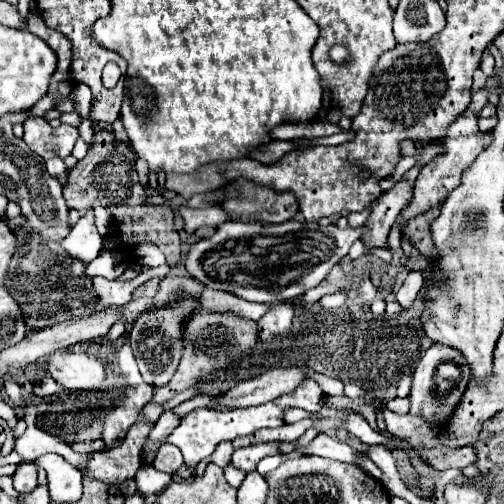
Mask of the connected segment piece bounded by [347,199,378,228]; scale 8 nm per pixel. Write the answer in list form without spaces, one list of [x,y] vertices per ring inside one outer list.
[[[378,199],[374,200],[367,208],[365,208],[361,212],[349,213],[349,215],[347,216],[349,226],[352,228],[362,226],[368,219],[372,208],[377,204],[377,202]]]

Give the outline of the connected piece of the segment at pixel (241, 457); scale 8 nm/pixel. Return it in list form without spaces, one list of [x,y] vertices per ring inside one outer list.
[[[264,442],[264,444],[254,444],[254,446],[246,446],[246,448],[238,448],[232,454],[232,464],[242,470],[242,472],[252,472],[256,470],[256,464],[264,458],[264,456],[272,456],[278,452],[282,442]]]

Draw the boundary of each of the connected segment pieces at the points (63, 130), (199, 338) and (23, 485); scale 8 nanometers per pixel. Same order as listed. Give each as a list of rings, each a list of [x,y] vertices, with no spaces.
[[[26,110],[28,117],[24,122],[24,142],[36,150],[44,160],[52,156],[66,158],[70,156],[74,142],[78,138],[78,130],[72,126],[52,128],[42,117],[32,116]]]
[[[208,308],[194,310],[182,326],[182,360],[174,374],[174,378],[164,386],[156,388],[152,402],[154,404],[166,404],[170,398],[174,398],[180,390],[186,390],[194,386],[196,382],[204,380],[206,376],[218,374],[226,366],[242,360],[246,354],[252,352],[252,348],[258,344],[258,324],[254,320],[242,318],[232,312],[214,312]]]
[[[34,462],[20,464],[18,470],[14,472],[14,488],[18,492],[32,492],[36,488],[38,480],[38,466]]]

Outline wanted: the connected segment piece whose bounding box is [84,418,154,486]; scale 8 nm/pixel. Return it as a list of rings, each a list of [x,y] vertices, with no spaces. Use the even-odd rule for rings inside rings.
[[[146,418],[136,420],[126,438],[122,440],[120,446],[108,450],[102,448],[98,450],[86,466],[86,474],[92,478],[98,478],[106,484],[122,484],[124,480],[134,478],[136,470],[142,466],[142,444],[148,438],[150,430],[152,430],[152,422],[148,422]]]

